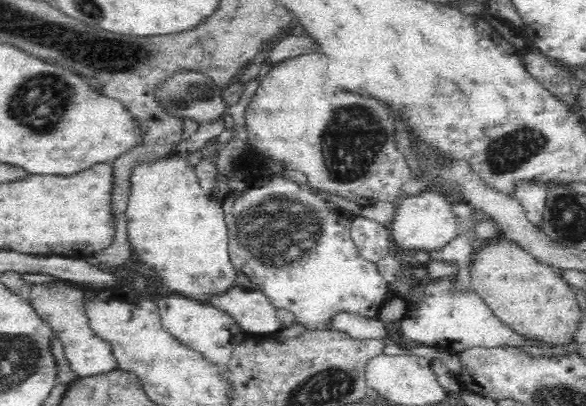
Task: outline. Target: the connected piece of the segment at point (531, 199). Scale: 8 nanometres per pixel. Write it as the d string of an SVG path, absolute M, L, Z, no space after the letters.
M526 182L516 187L514 195L526 213L526 218L537 228L544 223L547 187L544 184Z

